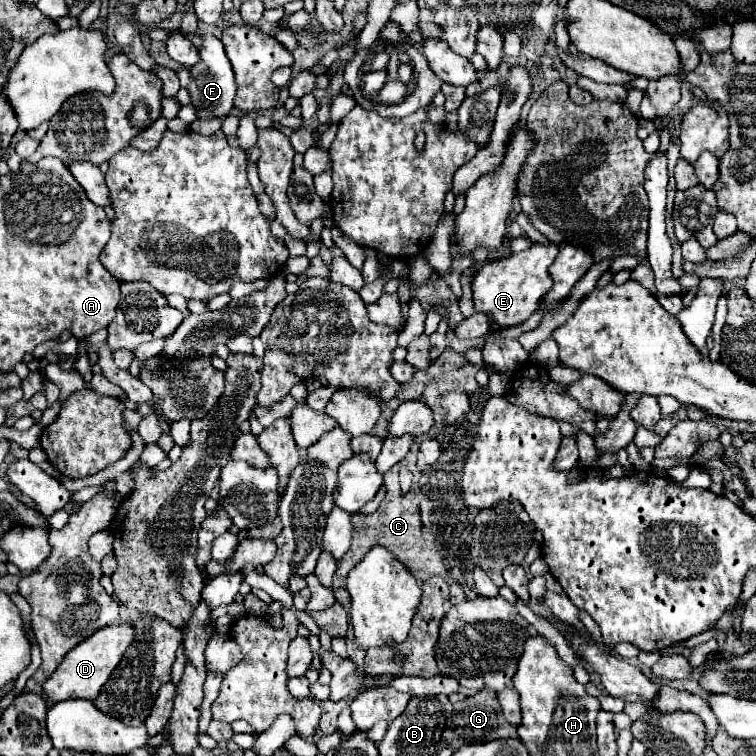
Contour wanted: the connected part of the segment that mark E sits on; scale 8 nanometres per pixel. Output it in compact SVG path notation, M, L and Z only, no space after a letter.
M533 243L533 247L529 251L513 253L509 259L483 265L471 281L475 311L487 315L489 321L497 329L517 327L523 321L527 321L539 309L541 299L551 289L549 265L555 261L557 253L559 253L559 249L557 249L555 243L549 245L549 247Z

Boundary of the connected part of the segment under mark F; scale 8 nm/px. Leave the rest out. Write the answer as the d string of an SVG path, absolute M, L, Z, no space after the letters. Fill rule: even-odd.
M201 35L203 45L199 47L199 63L189 67L191 71L191 83L187 87L191 95L191 105L197 109L199 119L225 119L229 111L233 109L233 97L237 91L233 67L225 55L223 43L213 35Z

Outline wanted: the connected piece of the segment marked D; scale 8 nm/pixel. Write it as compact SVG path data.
M117 623L117 625L109 625L105 629L99 629L97 633L93 633L93 637L81 641L81 645L77 645L77 649L71 649L65 655L61 669L57 669L57 673L53 673L53 677L49 677L49 681L45 681L45 685L43 685L45 699L49 703L59 703L59 701L67 701L67 699L95 699L97 693L101 691L101 687L105 685L105 681L109 679L109 675L113 673L113 669L119 665L125 649L131 643L133 643L131 625Z

